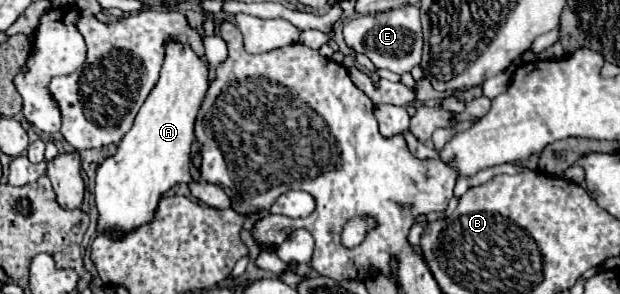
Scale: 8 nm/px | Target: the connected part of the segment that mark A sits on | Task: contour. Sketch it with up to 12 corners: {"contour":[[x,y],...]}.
{"contour":[[167,42],[161,78],[97,168],[97,234],[119,240],[189,184],[207,62]]}

